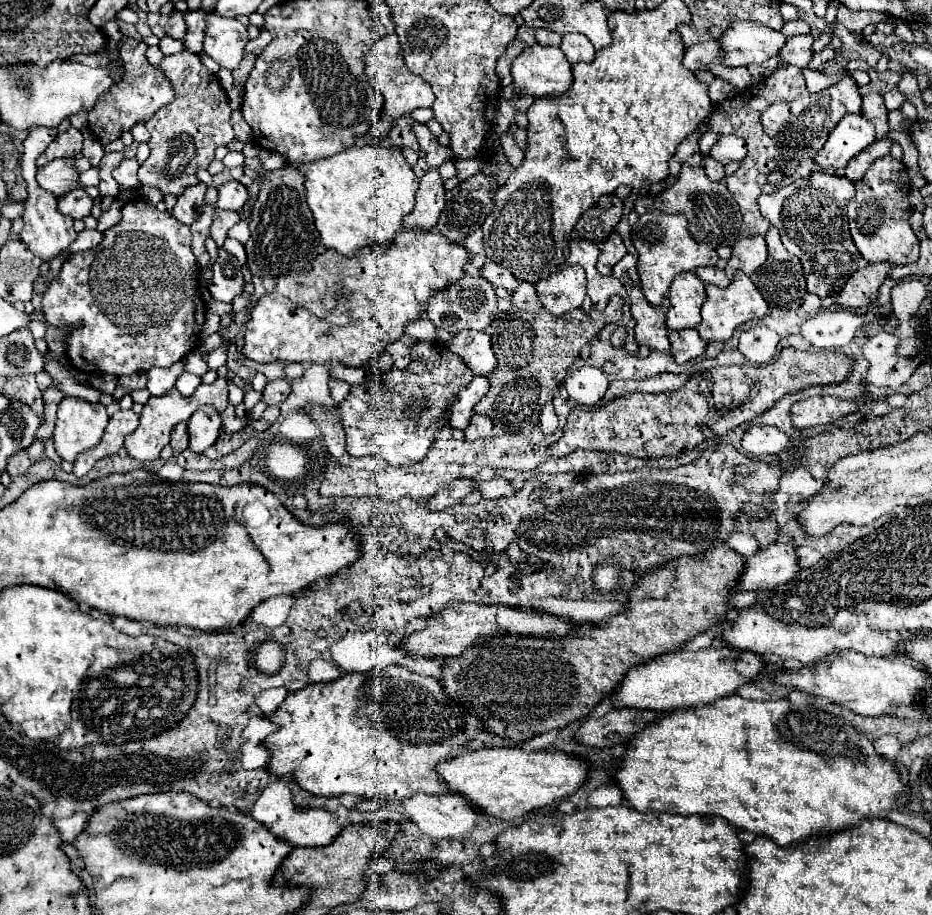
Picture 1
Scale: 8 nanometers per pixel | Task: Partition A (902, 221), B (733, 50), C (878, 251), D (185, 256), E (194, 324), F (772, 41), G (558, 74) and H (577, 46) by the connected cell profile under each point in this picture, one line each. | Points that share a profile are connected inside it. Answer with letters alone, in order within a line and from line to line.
A C
B F
D E
G
H

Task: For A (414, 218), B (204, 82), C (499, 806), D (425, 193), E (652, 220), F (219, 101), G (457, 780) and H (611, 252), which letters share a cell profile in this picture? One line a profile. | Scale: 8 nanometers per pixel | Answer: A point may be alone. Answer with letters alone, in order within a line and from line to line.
A D
B F
C G
E
H

